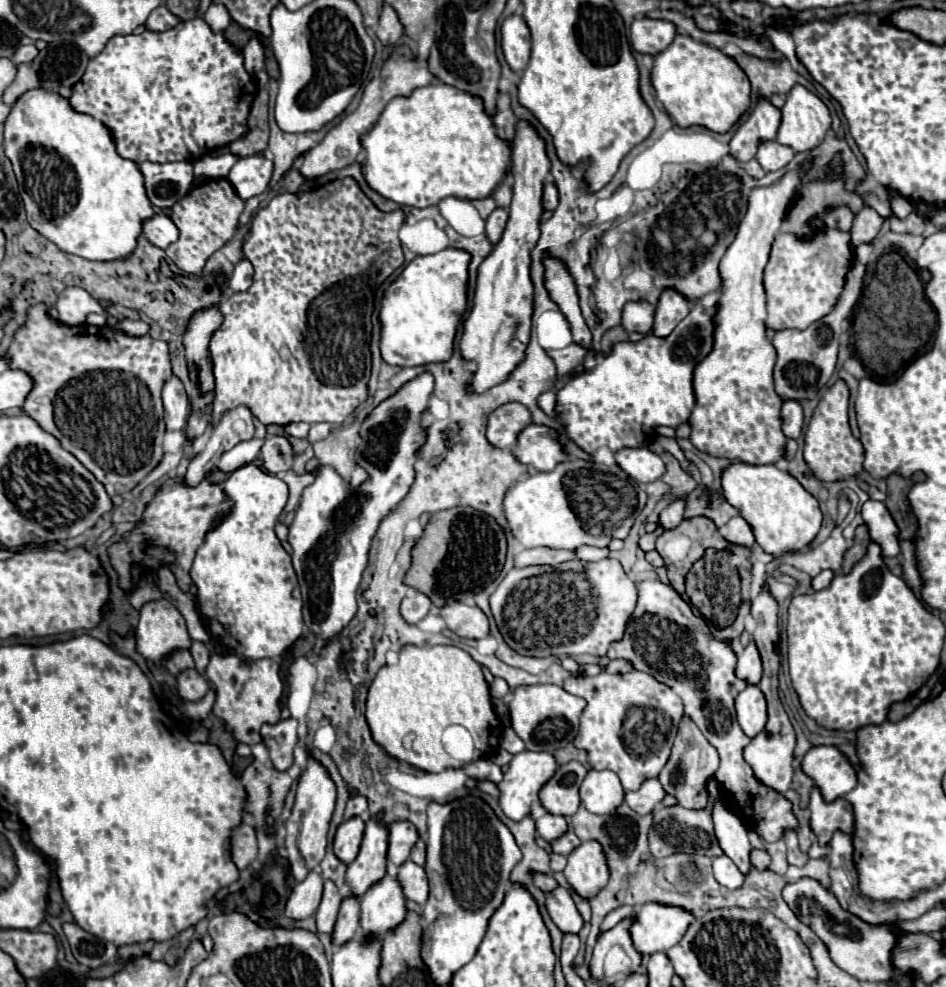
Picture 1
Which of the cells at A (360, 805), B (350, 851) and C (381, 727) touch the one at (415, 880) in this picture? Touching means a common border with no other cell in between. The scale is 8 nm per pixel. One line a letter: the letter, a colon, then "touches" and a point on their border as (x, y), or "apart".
A: apart
B: apart
C: apart

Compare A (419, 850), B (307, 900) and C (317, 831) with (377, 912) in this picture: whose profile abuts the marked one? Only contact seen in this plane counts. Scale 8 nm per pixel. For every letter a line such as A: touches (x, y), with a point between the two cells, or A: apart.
A: apart
B: apart
C: apart

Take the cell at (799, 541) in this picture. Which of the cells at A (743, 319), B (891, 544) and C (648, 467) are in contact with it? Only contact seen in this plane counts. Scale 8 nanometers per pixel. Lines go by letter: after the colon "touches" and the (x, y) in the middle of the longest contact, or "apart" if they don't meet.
A: touches (755, 464)
B: apart
C: apart

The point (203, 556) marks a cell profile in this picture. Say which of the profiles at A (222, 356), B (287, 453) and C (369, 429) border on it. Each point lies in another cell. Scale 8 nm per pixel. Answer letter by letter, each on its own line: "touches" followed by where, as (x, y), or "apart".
A: apart
B: touches (267, 470)
C: touches (300, 592)

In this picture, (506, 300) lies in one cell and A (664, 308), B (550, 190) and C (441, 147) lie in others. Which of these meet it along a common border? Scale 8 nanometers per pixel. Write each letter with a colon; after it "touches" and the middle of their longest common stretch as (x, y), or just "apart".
A: apart
B: touches (542, 194)
C: touches (510, 158)

